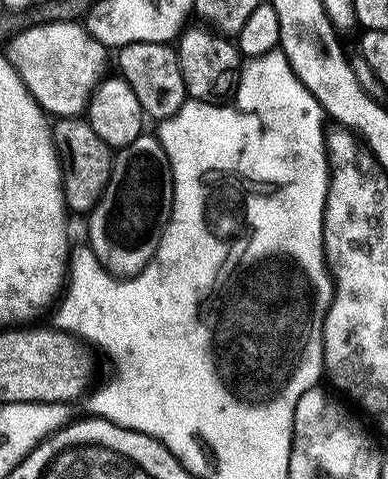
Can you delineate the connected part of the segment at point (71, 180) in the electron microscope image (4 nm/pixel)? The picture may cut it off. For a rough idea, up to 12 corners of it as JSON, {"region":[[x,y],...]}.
{"region":[[58,118],[66,208],[88,213],[113,168],[88,118]]}

